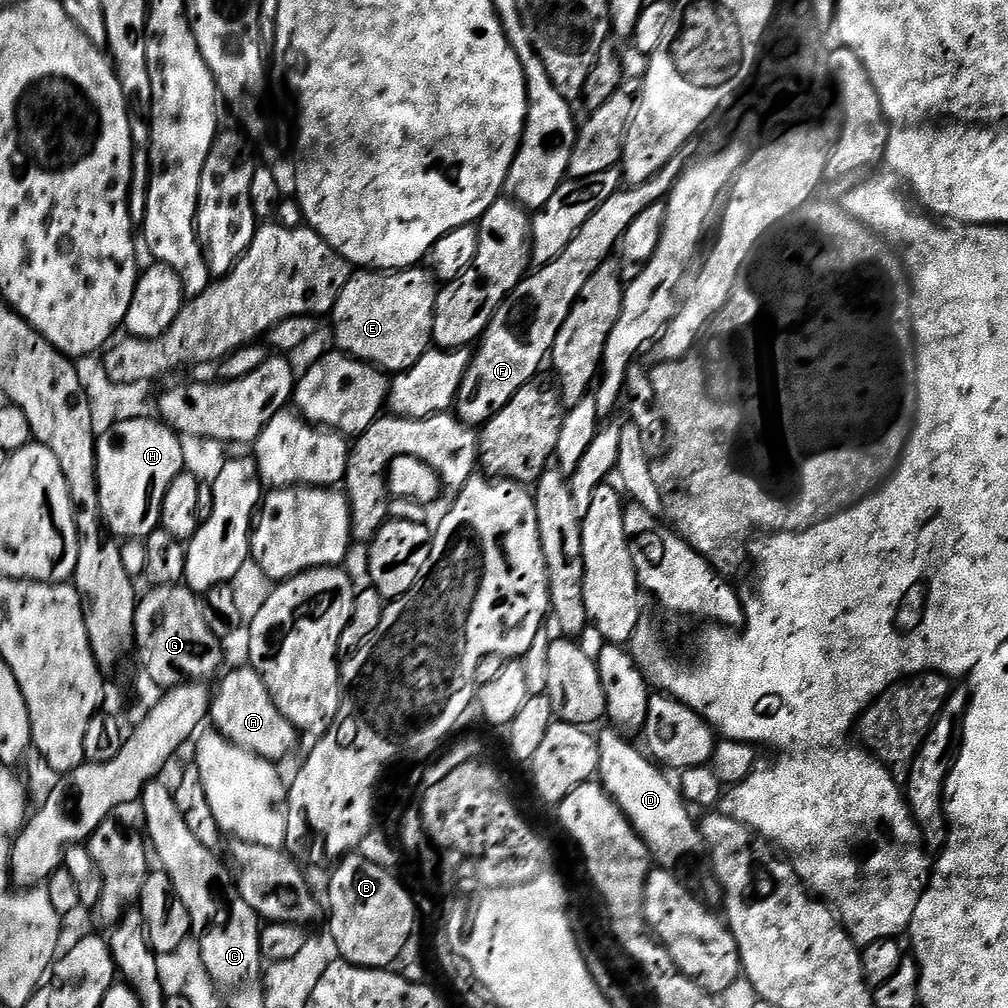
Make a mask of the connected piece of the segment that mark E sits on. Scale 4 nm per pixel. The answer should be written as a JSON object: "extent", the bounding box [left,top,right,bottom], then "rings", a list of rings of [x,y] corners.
{"extent":[330,266,437,373],"rings":[[[420,266],[387,274],[360,270],[349,275],[330,313],[332,332],[336,335],[335,347],[385,373],[406,371],[433,347],[437,291],[437,281]]]}

